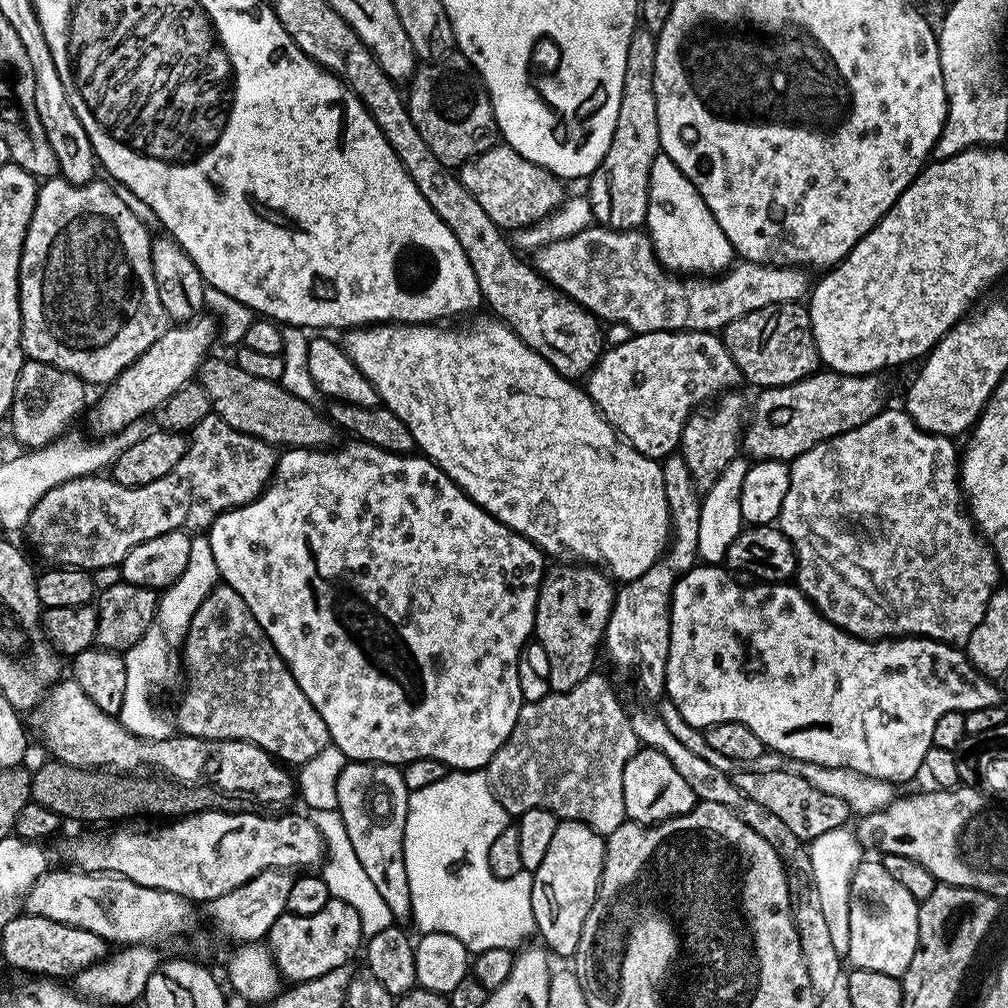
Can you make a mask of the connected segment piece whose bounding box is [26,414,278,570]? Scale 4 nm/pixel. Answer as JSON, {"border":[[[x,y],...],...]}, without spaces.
{"border":[[[210,414],[194,426],[188,440],[188,449],[182,458],[178,458],[178,466],[170,470],[158,482],[150,482],[146,486],[127,488],[115,484],[107,475],[97,474],[83,476],[62,482],[62,486],[54,486],[47,494],[38,498],[38,506],[30,510],[26,535],[32,548],[52,566],[67,566],[97,570],[96,568],[115,569],[132,552],[134,546],[155,542],[158,534],[167,532],[186,532],[200,534],[212,527],[212,523],[224,512],[232,508],[241,508],[260,497],[268,486],[276,471],[278,452],[265,440],[254,438],[250,434],[242,434],[215,414]]]}

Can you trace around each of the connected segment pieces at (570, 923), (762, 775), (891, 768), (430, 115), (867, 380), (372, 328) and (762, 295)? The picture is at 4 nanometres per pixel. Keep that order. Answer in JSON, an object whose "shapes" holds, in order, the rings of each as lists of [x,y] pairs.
{"shapes":[[[[560,820],[554,830],[554,839],[546,849],[546,858],[542,858],[542,866],[531,873],[536,932],[553,957],[576,955],[582,925],[586,923],[586,914],[590,914],[590,906],[594,906],[602,878],[604,842],[605,837],[599,836],[590,826],[577,820]]],[[[740,770],[732,776],[734,786],[746,794],[746,798],[752,798],[758,802],[758,806],[764,806],[770,810],[770,814],[789,828],[800,840],[810,842],[818,838],[818,834],[826,834],[826,830],[843,828],[849,822],[850,809],[843,800],[834,798],[830,794],[822,794],[816,788],[812,788],[798,774],[792,776],[788,770],[778,772],[753,772],[751,770]]],[[[708,564],[692,568],[685,576],[681,576],[680,581],[674,586],[672,591],[672,613],[670,614],[670,650],[668,651],[668,661],[666,662],[666,674],[664,675],[664,691],[667,699],[678,710],[678,714],[682,714],[682,718],[691,728],[699,728],[701,730],[712,728],[716,724],[725,724],[726,722],[738,722],[742,726],[750,726],[750,730],[754,730],[754,734],[758,734],[758,738],[762,738],[765,749],[771,750],[773,753],[779,754],[789,761],[796,760],[800,764],[821,764],[827,768],[845,768],[846,770],[854,770],[863,776],[870,778],[878,778],[879,780],[886,780],[893,785],[900,786],[903,780],[908,780],[917,771],[918,773],[923,769],[924,759],[930,749],[932,749],[932,739],[934,738],[934,725],[937,724],[938,718],[942,718],[942,714],[950,714],[951,712],[973,712],[974,710],[982,710],[986,706],[1001,706],[1002,693],[1000,691],[999,683],[993,677],[984,676],[978,669],[974,668],[970,661],[961,651],[959,647],[951,644],[943,644],[940,640],[927,640],[925,636],[901,636],[899,638],[889,638],[886,640],[863,640],[857,636],[851,636],[849,632],[843,632],[838,626],[830,623],[826,617],[812,605],[809,600],[800,592],[795,583],[785,582],[783,584],[770,584],[767,582],[756,582],[751,586],[753,588],[743,588],[739,584],[737,577],[729,572],[727,567],[719,566],[715,568],[714,565]]],[[[449,54],[440,60],[421,63],[412,73],[408,86],[406,103],[410,118],[414,122],[414,126],[418,126],[418,134],[422,134],[426,146],[430,146],[430,150],[434,150],[434,154],[443,164],[456,170],[467,160],[473,160],[478,154],[496,147],[498,129],[488,91],[476,72],[476,67],[465,56]]],[[[817,370],[813,376],[793,384],[763,389],[756,400],[756,413],[752,420],[750,416],[744,430],[743,451],[748,451],[756,462],[791,462],[823,440],[870,422],[870,418],[884,411],[889,403],[888,384],[882,377],[880,374],[851,376],[845,372]]],[[[480,316],[477,320],[462,325],[457,332],[452,328],[444,328],[448,326],[437,326],[435,323],[389,322],[350,328],[343,333],[342,347],[344,353],[354,362],[354,366],[358,366],[358,370],[362,370],[362,374],[366,374],[366,378],[374,386],[379,403],[394,410],[394,414],[398,414],[398,418],[402,418],[402,422],[410,426],[410,434],[414,434],[417,449],[433,460],[474,503],[485,508],[495,520],[500,520],[506,527],[525,536],[549,557],[560,556],[556,558],[571,558],[576,562],[599,566],[607,571],[613,581],[627,582],[646,574],[646,570],[654,566],[654,562],[668,547],[670,535],[668,503],[666,490],[662,486],[660,464],[643,456],[631,444],[621,439],[612,423],[604,419],[604,415],[596,408],[596,403],[579,383],[568,380],[558,370],[554,370],[554,366],[550,366],[550,362],[546,362],[542,354],[526,346],[526,342],[522,342],[522,338],[518,338],[503,320],[488,316]]],[[[589,226],[583,228],[578,234],[567,236],[561,240],[555,240],[549,244],[544,244],[542,247],[535,249],[534,267],[552,287],[559,292],[564,292],[570,300],[579,303],[586,311],[592,313],[593,316],[601,321],[610,323],[625,324],[626,327],[632,328],[633,333],[639,334],[642,332],[715,332],[719,333],[730,322],[734,322],[738,318],[742,318],[746,314],[750,314],[750,310],[762,310],[762,306],[774,306],[775,304],[795,304],[803,301],[810,292],[810,280],[808,284],[809,273],[799,268],[779,268],[778,266],[770,266],[769,264],[755,264],[749,260],[740,260],[733,263],[732,267],[726,272],[721,272],[711,278],[681,278],[679,275],[673,274],[661,264],[656,256],[656,251],[652,249],[652,239],[648,237],[647,231],[637,230],[634,232],[616,232],[613,228],[603,226]]]]}

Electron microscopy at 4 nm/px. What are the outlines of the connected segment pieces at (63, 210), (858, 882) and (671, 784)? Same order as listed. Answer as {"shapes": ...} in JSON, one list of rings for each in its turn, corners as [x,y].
{"shapes":[[[[63,178],[45,179],[37,187],[36,205],[26,230],[24,245],[20,250],[20,321],[22,322],[20,344],[24,348],[25,357],[29,360],[46,362],[58,370],[66,370],[79,380],[83,380],[88,386],[111,384],[118,378],[118,374],[122,374],[122,370],[129,368],[143,352],[150,350],[150,346],[154,346],[154,342],[158,342],[158,338],[170,324],[162,310],[162,302],[158,302],[158,286],[154,286],[153,239],[148,236],[143,222],[132,213],[131,206],[123,200],[125,197],[111,183],[108,184],[103,184],[100,178],[93,178],[88,184],[72,184]]],[[[861,859],[850,882],[850,946],[846,957],[852,968],[878,970],[903,977],[918,946],[920,905],[897,880],[886,874],[879,859]]],[[[641,747],[626,762],[626,770],[622,774],[622,790],[626,802],[626,817],[638,824],[661,824],[675,816],[686,814],[698,801],[694,790],[686,786],[682,774],[670,766],[670,758],[653,748]]]]}

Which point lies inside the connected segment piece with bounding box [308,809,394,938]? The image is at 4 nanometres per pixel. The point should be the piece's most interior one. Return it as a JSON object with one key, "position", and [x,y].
{"position":[346,880]}

